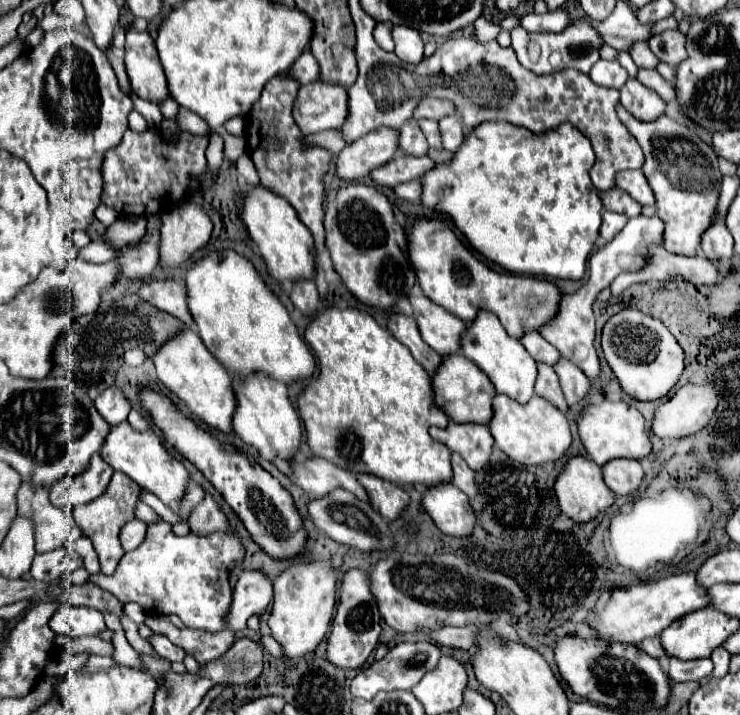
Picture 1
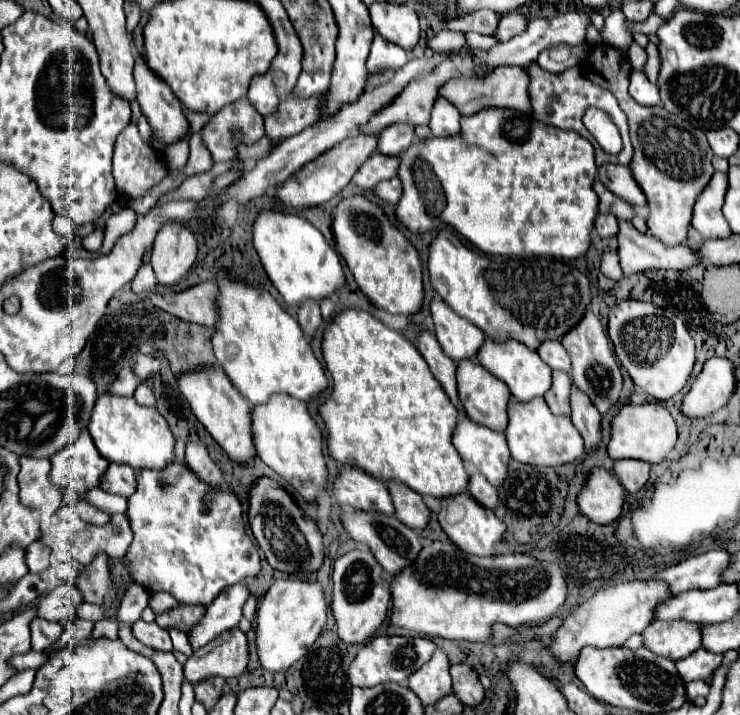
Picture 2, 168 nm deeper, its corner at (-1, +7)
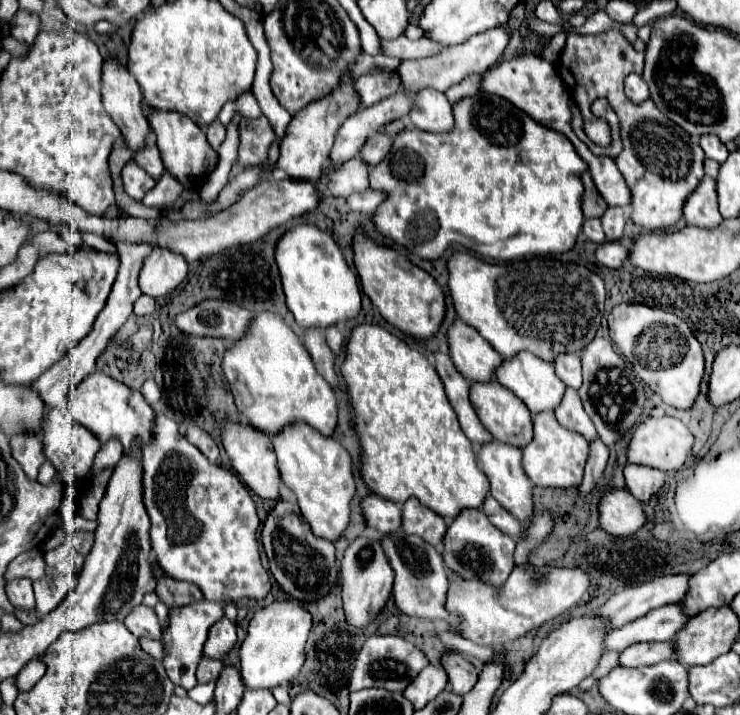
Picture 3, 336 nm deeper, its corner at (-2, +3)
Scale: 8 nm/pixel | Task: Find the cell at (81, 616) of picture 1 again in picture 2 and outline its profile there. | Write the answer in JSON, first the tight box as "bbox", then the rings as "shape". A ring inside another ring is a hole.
{"bbox":[37,583,83,623],"shape":[[[61,583],[37,603],[39,609],[37,617],[53,623],[67,623],[77,619],[77,607],[81,603],[83,603],[83,593],[77,589],[77,585]]]}

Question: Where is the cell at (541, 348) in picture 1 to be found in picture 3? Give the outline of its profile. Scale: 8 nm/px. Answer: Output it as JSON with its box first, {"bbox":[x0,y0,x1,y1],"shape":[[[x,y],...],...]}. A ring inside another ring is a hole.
{"bbox":[554,355,582,389],"shape":[[[558,355],[554,361],[556,375],[568,385],[578,389],[582,385],[582,365],[578,355]]]}

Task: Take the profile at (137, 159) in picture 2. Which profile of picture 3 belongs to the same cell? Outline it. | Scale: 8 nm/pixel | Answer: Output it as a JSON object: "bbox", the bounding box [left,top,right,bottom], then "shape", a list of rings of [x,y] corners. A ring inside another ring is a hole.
{"bbox":[122,159,156,201],"shape":[[[130,159],[124,169],[122,169],[122,179],[124,179],[124,191],[132,197],[142,201],[144,195],[156,185],[156,181],[138,165],[134,159]]]}

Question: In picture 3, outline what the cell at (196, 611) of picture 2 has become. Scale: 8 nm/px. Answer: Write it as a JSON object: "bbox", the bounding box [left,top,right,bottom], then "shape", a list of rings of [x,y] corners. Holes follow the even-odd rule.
{"bbox":[154,563,204,607],"shape":[[[154,563],[154,577],[158,579],[156,595],[168,607],[180,607],[180,605],[188,605],[188,603],[204,599],[204,595],[202,595],[202,591],[198,591],[198,587],[194,587],[192,583],[182,583],[178,579],[170,579],[168,575],[162,575],[162,571],[158,571],[156,563]]]}

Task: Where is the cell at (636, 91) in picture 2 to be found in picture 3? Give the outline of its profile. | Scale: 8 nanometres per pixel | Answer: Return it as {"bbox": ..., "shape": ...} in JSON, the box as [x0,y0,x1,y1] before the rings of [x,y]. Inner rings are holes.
{"bbox":[624,73,650,103],"shape":[[[630,73],[630,75],[624,79],[624,93],[626,93],[626,97],[628,97],[630,101],[634,101],[634,103],[642,103],[642,101],[646,101],[648,95],[650,95],[644,79],[642,79],[640,75],[636,75],[636,73]]]}

